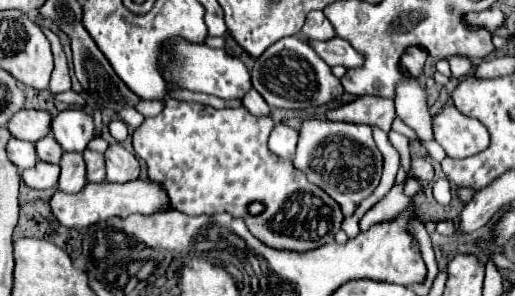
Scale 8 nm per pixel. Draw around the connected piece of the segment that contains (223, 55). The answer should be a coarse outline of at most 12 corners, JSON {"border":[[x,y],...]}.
{"border":[[176,39],[166,79],[182,89],[242,99],[246,65],[224,49]]}

